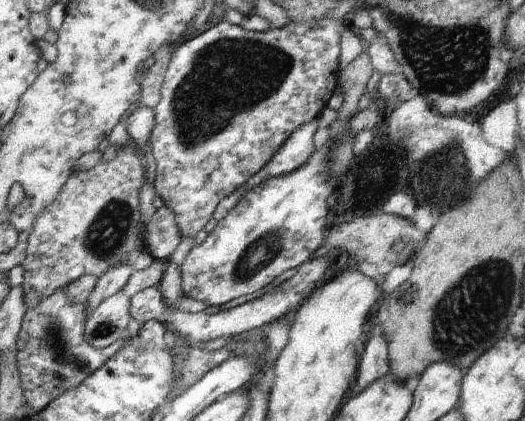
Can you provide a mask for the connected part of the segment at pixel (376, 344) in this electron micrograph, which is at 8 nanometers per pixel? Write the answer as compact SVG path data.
M375 331L370 335L362 353L357 385L353 386L350 398L361 393L377 379L389 374L391 374L389 344L385 334Z

